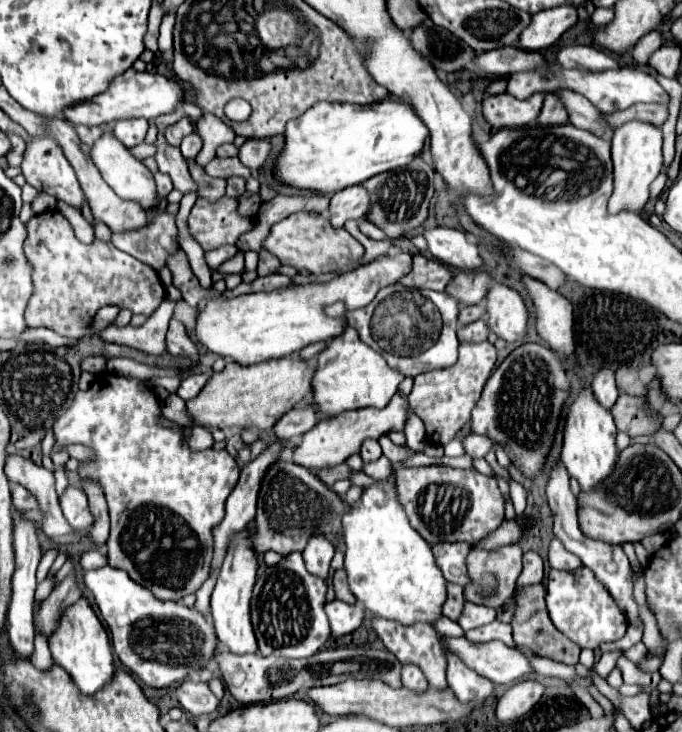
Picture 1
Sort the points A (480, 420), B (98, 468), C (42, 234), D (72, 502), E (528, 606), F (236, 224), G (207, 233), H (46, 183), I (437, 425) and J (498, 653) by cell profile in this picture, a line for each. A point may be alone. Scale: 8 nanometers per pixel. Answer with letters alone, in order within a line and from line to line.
A
B
C
D
E
F G
H
I
J

